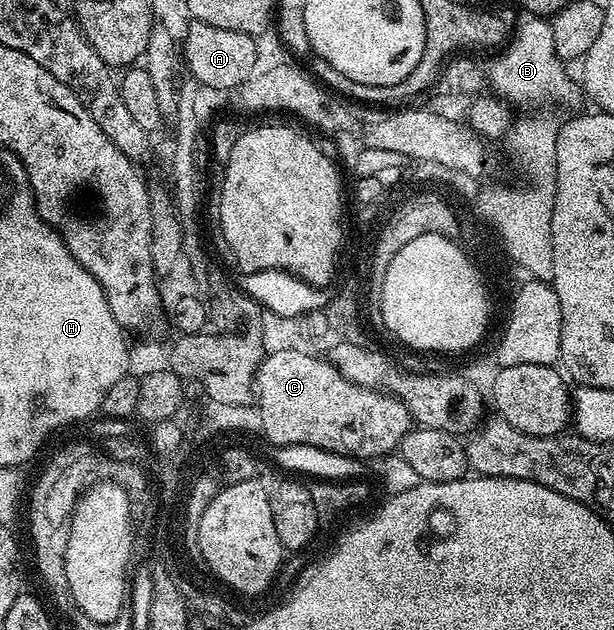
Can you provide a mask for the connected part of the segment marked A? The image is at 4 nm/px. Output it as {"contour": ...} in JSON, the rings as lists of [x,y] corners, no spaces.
{"contour":[[[189,19],[187,23],[188,29],[184,32],[184,42],[182,38],[182,64],[185,69],[188,67],[187,73],[192,78],[224,92],[235,90],[242,82],[251,79],[258,68],[256,65],[258,63],[256,37],[242,34],[238,30],[222,30],[222,26],[210,26],[210,22],[201,20]]]}

